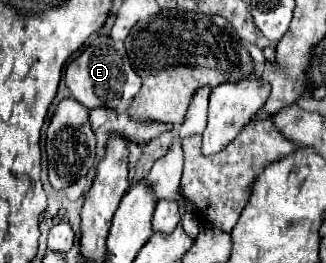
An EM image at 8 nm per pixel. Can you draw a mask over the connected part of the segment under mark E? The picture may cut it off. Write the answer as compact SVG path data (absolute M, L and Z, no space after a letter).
M104 35L98 37L98 41L92 41L84 49L84 53L66 67L66 85L72 91L72 97L78 103L82 103L86 109L94 109L94 107L116 109L124 101L132 101L138 95L142 81L130 65L124 43Z

